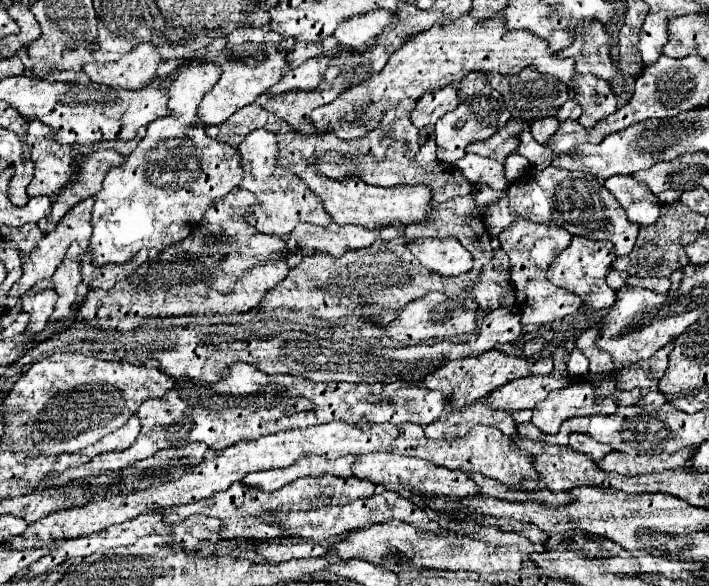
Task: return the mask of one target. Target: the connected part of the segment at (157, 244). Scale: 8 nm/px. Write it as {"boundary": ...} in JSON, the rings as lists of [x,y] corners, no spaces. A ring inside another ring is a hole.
{"boundary":[[[185,66],[169,88],[169,108],[171,116],[159,118],[149,124],[145,138],[137,144],[137,148],[125,158],[125,162],[117,168],[111,168],[105,174],[103,188],[97,192],[95,206],[93,206],[93,236],[89,240],[89,252],[93,266],[103,266],[107,262],[123,264],[135,256],[141,248],[155,248],[163,250],[175,242],[181,242],[191,228],[199,224],[205,210],[213,204],[213,200],[229,194],[233,188],[239,186],[241,172],[239,172],[239,154],[233,146],[213,140],[205,134],[205,128],[199,128],[197,122],[197,108],[203,94],[219,80],[221,70],[217,66]]]}

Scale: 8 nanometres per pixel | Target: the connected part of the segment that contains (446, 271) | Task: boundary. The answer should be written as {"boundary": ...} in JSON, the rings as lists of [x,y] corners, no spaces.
{"boundary":[[[417,238],[409,242],[411,254],[431,272],[441,276],[457,276],[473,268],[471,254],[457,238]]]}

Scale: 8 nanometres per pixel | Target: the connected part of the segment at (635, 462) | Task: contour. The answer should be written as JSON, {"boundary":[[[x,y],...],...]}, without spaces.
{"boundary":[[[683,448],[683,452],[675,452],[675,454],[629,456],[629,454],[611,450],[605,458],[595,460],[595,464],[607,472],[635,476],[635,474],[643,474],[643,472],[663,472],[663,470],[671,470],[671,468],[683,468],[685,462],[691,458],[691,452],[693,452],[693,448]]]}

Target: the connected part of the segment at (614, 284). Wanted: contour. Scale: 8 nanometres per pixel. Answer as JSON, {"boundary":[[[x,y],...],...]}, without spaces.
{"boundary":[[[611,270],[609,274],[607,274],[607,284],[613,288],[613,290],[619,290],[619,288],[623,288],[625,286],[625,280],[627,280],[627,272],[619,272],[619,270]]]}

